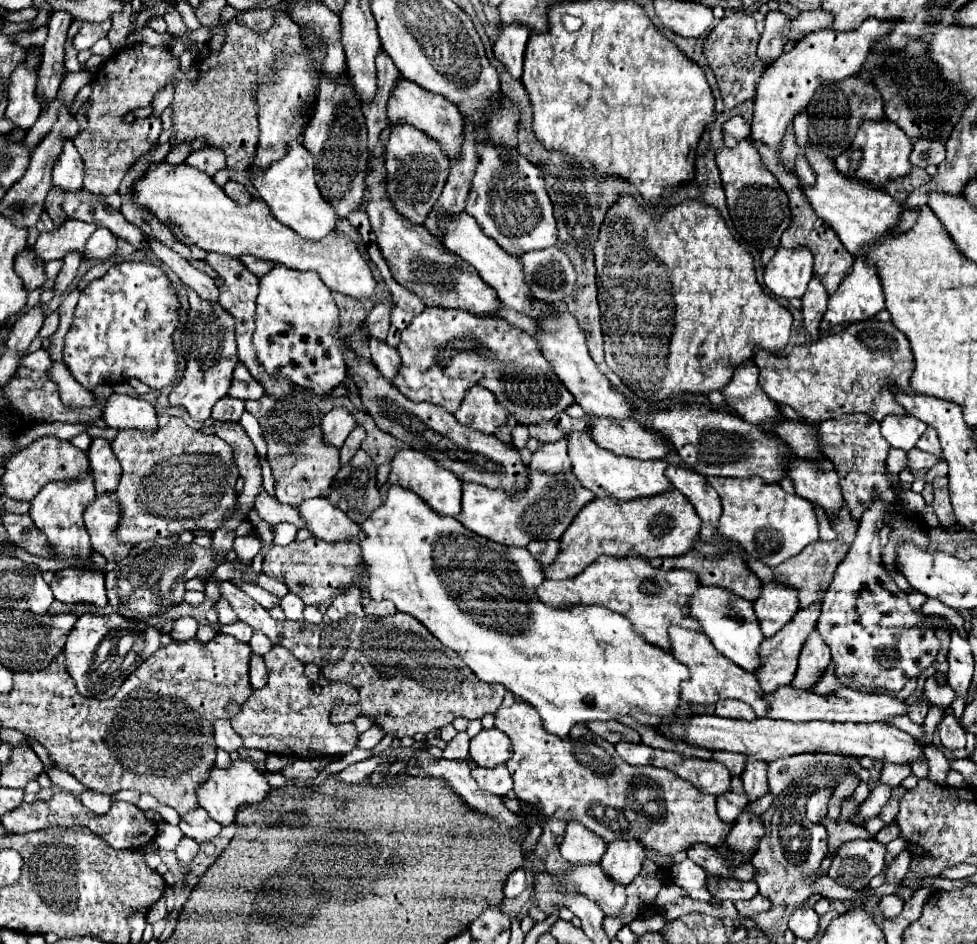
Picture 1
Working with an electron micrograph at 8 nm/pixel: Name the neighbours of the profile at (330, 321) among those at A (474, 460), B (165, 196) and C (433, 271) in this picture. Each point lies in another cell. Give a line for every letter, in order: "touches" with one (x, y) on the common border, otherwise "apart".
A: touches (346, 363)
B: touches (306, 270)
C: apart

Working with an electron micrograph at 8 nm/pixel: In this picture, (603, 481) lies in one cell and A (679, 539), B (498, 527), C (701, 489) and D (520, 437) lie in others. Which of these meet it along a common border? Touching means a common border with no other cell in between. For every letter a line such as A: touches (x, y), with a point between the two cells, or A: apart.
A: touches (634, 499)
B: touches (583, 485)
C: touches (669, 479)
D: apart

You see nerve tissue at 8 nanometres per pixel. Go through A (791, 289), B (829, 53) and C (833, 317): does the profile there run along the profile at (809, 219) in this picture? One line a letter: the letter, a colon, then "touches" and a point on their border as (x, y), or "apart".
A: touches (802, 247)
B: touches (766, 146)
C: touches (843, 278)

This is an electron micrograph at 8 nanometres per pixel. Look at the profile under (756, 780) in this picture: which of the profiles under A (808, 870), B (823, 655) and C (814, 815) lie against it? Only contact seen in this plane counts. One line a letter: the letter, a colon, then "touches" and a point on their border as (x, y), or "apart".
A: touches (766, 777)
B: apart
C: apart

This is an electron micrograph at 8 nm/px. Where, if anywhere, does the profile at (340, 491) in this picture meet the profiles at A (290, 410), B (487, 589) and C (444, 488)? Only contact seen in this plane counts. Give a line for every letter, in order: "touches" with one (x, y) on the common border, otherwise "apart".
A: touches (332, 482)
B: touches (371, 512)
C: touches (380, 494)

